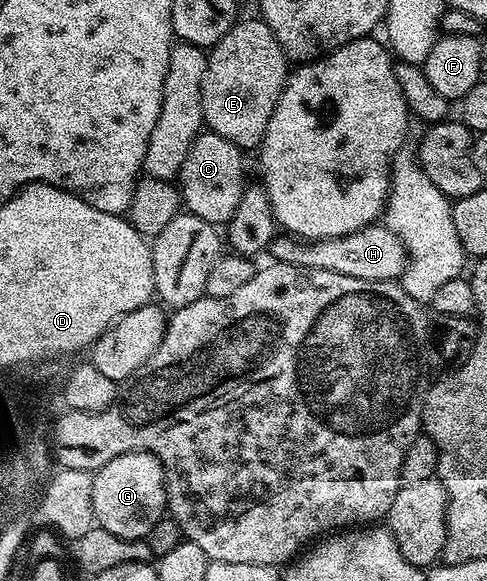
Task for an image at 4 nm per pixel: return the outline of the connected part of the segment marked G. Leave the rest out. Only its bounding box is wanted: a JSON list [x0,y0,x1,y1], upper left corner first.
[92,453,168,541]

